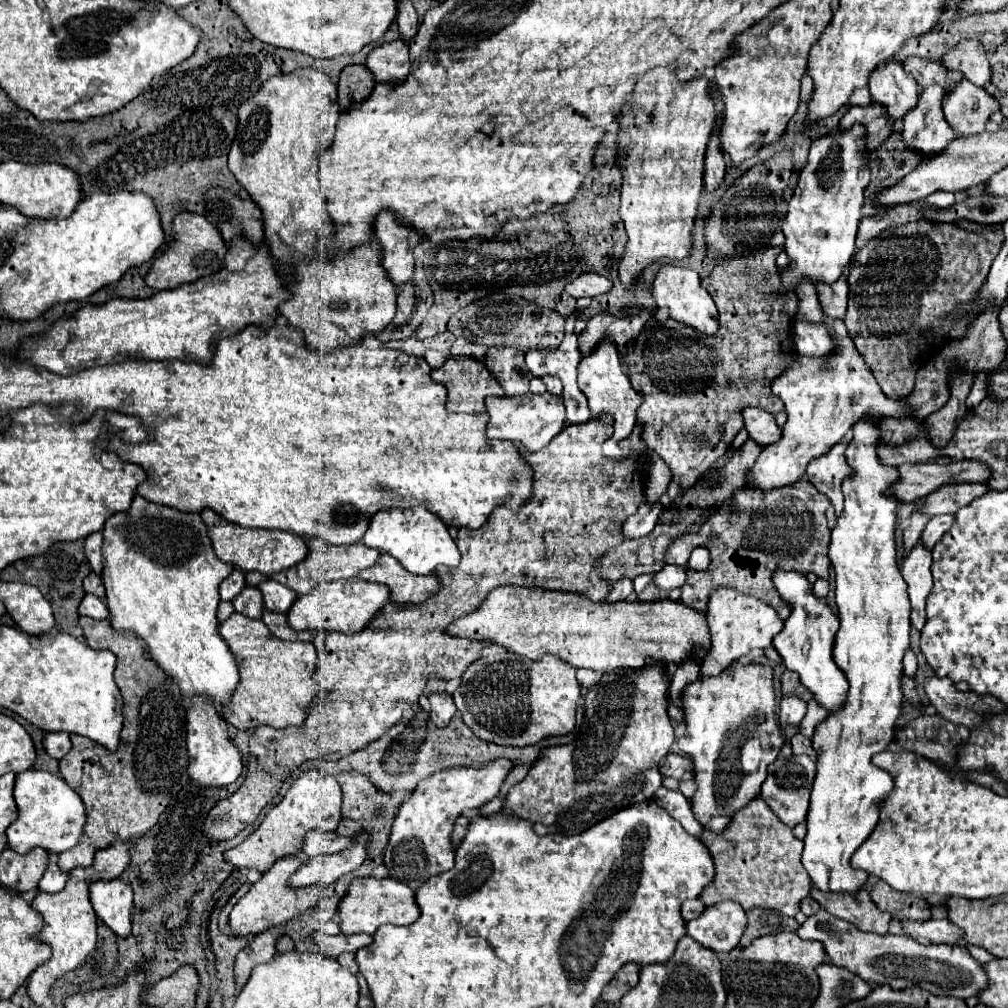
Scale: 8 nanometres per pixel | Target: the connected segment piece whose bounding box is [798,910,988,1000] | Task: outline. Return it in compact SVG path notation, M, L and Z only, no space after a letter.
M818 910L814 916L798 928L798 936L804 940L818 940L826 948L826 956L834 966L848 968L868 984L888 984L892 988L920 986L938 996L970 998L988 988L988 976L984 966L974 960L966 946L932 946L920 944L906 934L870 934L858 930L854 924L830 916L826 910Z

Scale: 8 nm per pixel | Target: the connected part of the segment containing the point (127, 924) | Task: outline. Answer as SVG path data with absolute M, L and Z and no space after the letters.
M120 878L98 880L90 886L90 902L98 918L116 934L126 936L132 928L132 888Z

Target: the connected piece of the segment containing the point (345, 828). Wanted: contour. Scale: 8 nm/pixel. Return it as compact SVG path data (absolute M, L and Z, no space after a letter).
M342 818L342 822L338 824L338 828L336 828L336 832L340 834L340 836L352 836L354 832L358 832L362 826L358 824L358 822L354 822L354 820L350 820L350 818Z

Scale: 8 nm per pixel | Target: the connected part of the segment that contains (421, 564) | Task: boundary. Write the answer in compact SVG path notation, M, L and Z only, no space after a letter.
M414 506L414 510L390 508L376 512L364 534L364 544L380 552L388 552L412 574L432 574L438 564L446 566L460 564L460 552L456 548L456 542L448 534L446 524L424 506Z

